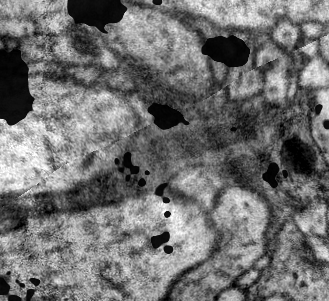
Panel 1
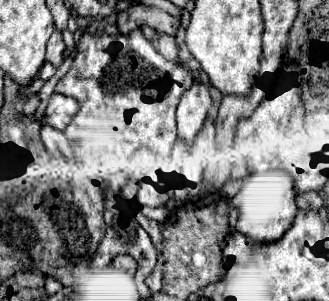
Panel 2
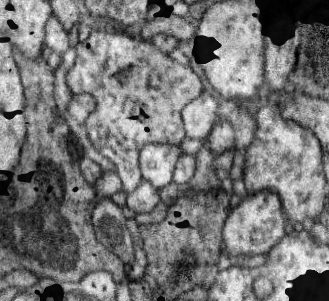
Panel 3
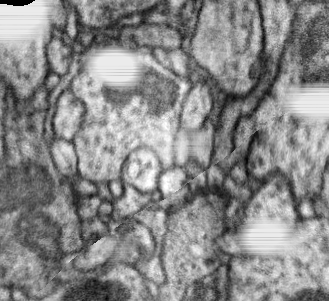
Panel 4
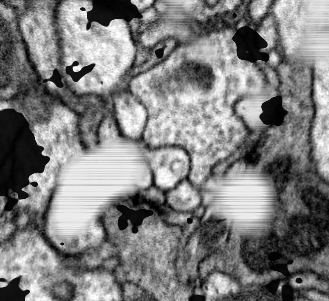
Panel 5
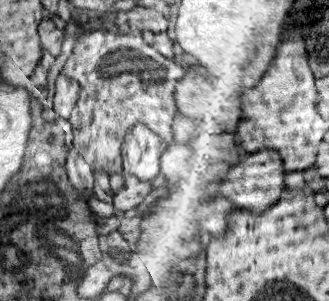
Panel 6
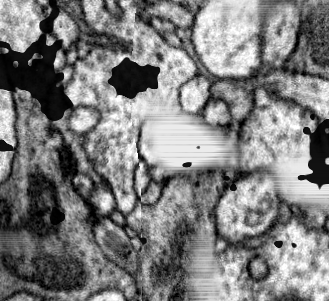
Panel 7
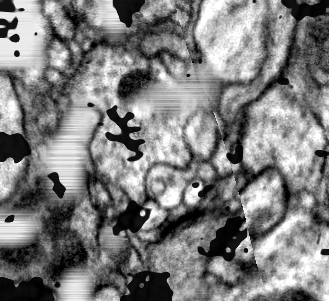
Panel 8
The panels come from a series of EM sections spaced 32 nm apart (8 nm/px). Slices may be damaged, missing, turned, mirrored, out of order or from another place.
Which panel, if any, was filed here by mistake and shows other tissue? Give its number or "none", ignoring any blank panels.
1

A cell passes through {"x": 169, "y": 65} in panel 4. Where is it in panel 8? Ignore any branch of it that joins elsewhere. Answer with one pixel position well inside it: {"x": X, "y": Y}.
{"x": 178, "y": 68}

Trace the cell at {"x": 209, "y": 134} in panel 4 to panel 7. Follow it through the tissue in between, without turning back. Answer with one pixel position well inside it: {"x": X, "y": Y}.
{"x": 216, "y": 114}

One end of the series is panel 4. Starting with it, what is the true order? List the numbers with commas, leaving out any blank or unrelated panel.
4, 6, 2, 8, 5, 3, 7

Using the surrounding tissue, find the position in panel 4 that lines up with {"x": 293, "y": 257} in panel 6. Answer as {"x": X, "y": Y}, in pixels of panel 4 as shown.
{"x": 326, "y": 272}

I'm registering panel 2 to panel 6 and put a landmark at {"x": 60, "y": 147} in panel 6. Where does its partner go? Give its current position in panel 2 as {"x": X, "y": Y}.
{"x": 31, "y": 124}

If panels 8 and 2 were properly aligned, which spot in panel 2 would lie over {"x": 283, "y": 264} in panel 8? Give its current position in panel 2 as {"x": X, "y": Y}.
{"x": 297, "y": 276}

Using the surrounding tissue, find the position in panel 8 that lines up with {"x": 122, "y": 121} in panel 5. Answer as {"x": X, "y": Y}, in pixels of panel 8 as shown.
{"x": 210, "y": 145}

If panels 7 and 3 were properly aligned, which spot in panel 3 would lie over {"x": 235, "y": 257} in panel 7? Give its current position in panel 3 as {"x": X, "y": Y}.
{"x": 239, "y": 275}

